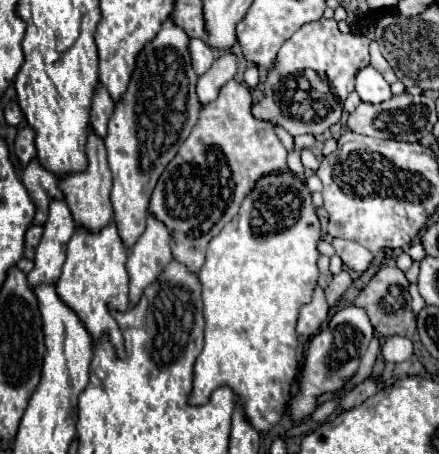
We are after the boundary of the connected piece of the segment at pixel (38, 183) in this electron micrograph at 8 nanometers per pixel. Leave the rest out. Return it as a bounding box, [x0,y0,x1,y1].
[22,160,64,224]

